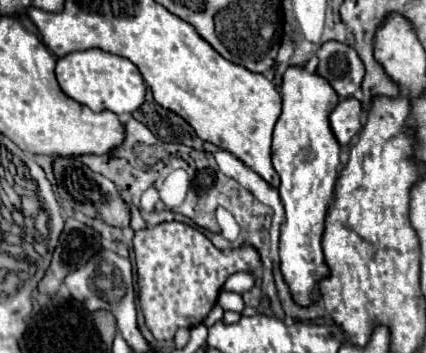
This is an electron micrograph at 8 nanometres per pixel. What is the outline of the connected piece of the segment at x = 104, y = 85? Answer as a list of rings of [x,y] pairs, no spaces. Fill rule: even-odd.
[[[85,50],[85,52],[67,54],[65,58],[57,60],[55,72],[61,90],[69,98],[77,100],[79,104],[89,106],[93,112],[101,112],[101,110],[111,110],[115,114],[135,112],[145,100],[147,86],[139,68],[127,58],[103,50]]]

